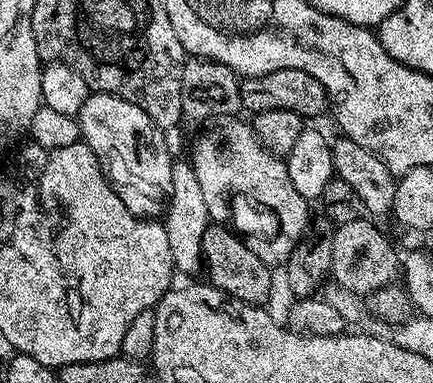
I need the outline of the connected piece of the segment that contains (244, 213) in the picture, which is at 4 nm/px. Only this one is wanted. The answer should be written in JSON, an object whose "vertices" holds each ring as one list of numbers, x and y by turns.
{"vertices":[[224,117,216,121,221,123,213,122,205,126,201,130,205,131,197,137,196,144,192,147,190,162,194,173,198,173,198,186,202,188,202,198,206,201,208,218,216,225,230,224,231,230,243,238,250,253,258,253,258,257,262,257,264,263,287,264,290,253,304,238,304,232,310,226,309,200,304,199,302,193,298,193,298,189,294,189,294,181,290,181,287,162,272,155,260,144,251,122,244,120,243,123,236,118,240,117]]}

